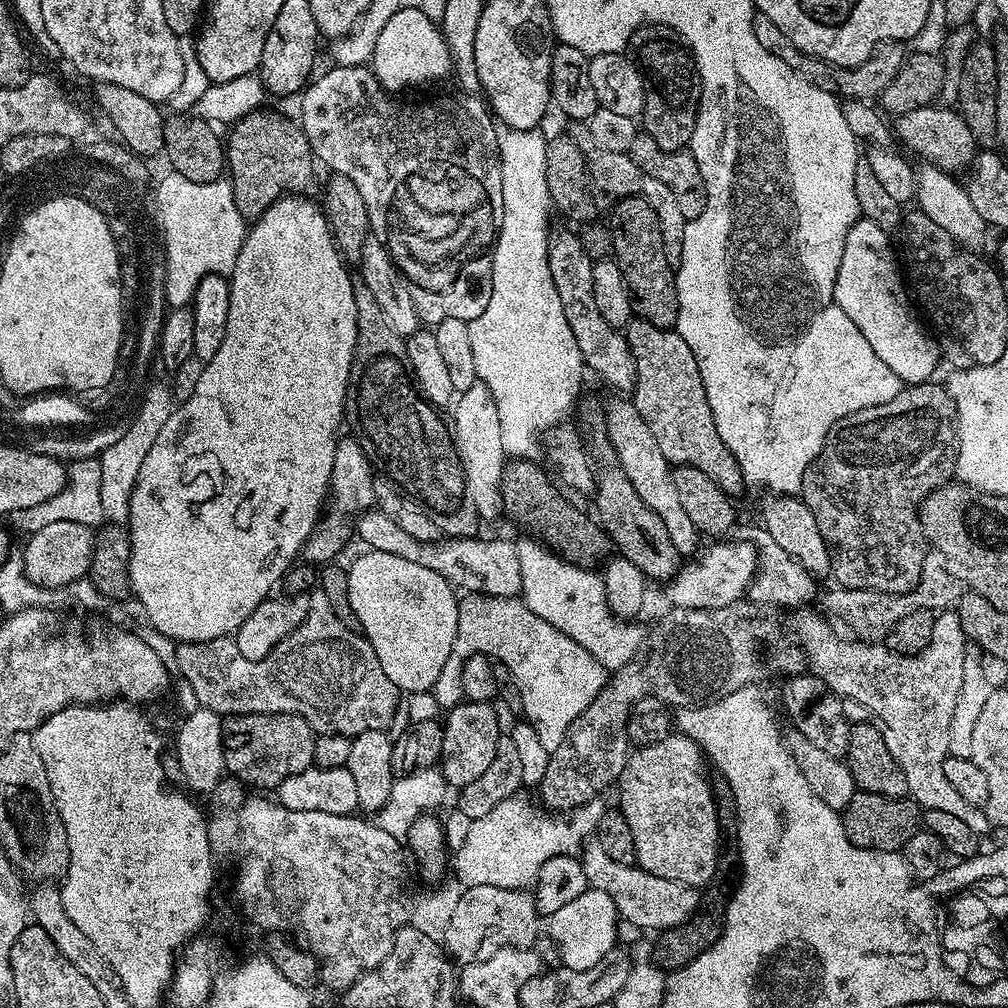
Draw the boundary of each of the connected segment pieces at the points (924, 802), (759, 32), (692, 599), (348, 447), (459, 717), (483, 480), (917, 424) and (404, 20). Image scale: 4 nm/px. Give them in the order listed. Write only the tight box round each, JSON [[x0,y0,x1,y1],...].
[[800,610,990,834],[752,12,906,101],[667,540,758,609],[302,434,376,566],[438,702,502,790],[452,381,508,521],[799,382,957,595],[370,8,453,93]]

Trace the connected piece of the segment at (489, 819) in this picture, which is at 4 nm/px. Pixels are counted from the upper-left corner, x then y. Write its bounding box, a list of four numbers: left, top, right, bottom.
[443,794,606,890]

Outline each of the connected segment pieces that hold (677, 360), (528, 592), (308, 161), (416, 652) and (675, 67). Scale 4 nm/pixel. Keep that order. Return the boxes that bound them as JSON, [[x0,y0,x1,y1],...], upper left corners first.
[[626,318,746,498],[515,538,642,670],[226,111,314,222],[347,550,458,694],[627,26,698,150]]

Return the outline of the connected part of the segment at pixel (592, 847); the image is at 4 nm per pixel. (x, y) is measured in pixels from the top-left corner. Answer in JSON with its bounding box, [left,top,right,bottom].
[578,838,701,934]

